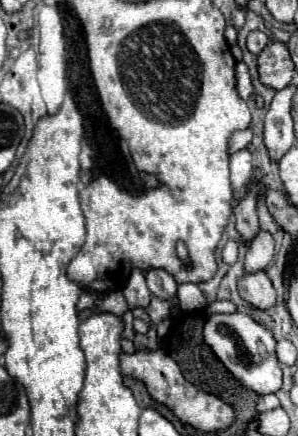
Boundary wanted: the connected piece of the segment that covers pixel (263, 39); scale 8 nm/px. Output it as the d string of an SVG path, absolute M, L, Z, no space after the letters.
M253 30L247 36L247 48L249 48L251 54L259 54L265 48L267 42L269 42L269 36L265 32L261 32L261 30Z

